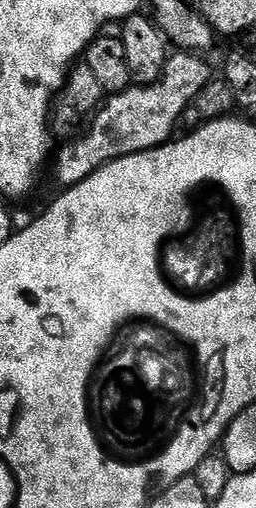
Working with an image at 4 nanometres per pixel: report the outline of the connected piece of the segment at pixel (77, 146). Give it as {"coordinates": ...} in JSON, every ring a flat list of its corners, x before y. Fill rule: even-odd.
{"coordinates":[[172,51,165,62,165,70,157,82,135,84,124,90,124,92,108,95,98,111,90,117,90,120,92,119,91,129,88,132,80,131,78,133,78,135,80,134,79,137,76,135,74,138,68,139,60,147,64,148,60,152,58,149,54,153,55,176,59,179,60,184,58,187,63,190,72,188,74,184,79,184,82,180,88,180,97,169,114,160,120,160,138,152,162,149,163,145,172,139,171,131,174,130,175,124,177,128,177,125,182,121,185,106,189,106,189,102,193,102,193,98,197,98,197,94,201,91,201,86,205,86,213,78,210,66,203,60,206,59,194,52]]}

